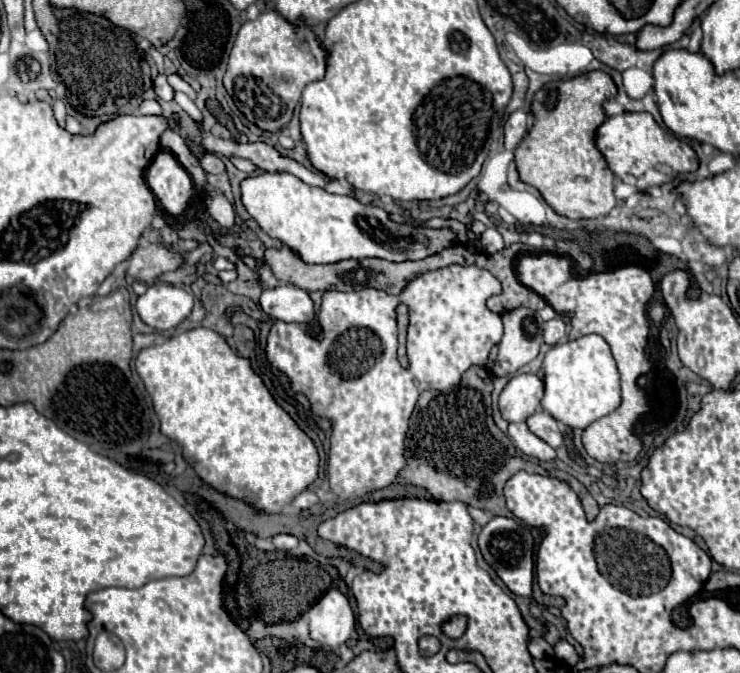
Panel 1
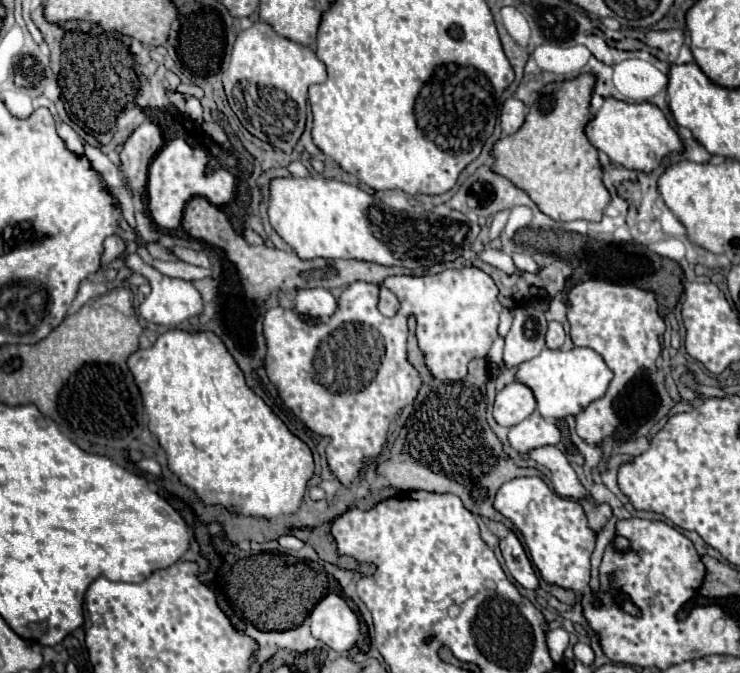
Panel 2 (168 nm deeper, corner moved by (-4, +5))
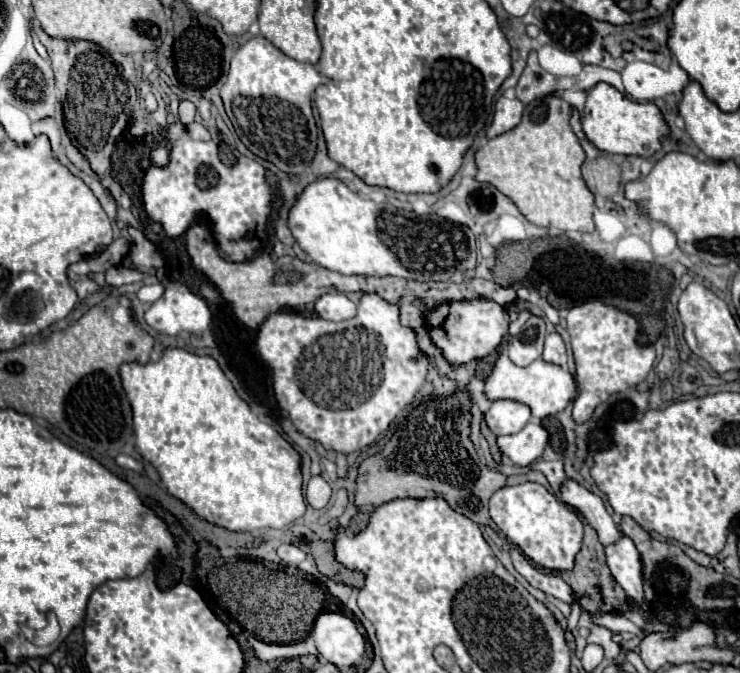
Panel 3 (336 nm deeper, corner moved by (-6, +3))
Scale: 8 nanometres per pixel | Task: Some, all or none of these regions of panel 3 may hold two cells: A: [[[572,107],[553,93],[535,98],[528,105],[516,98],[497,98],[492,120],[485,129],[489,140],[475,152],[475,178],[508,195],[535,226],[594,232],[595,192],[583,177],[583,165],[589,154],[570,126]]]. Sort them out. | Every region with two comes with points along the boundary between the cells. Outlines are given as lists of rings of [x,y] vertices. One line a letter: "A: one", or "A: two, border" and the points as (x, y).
A: two, border (525, 105), (520, 121), (512, 129), (489, 139)

